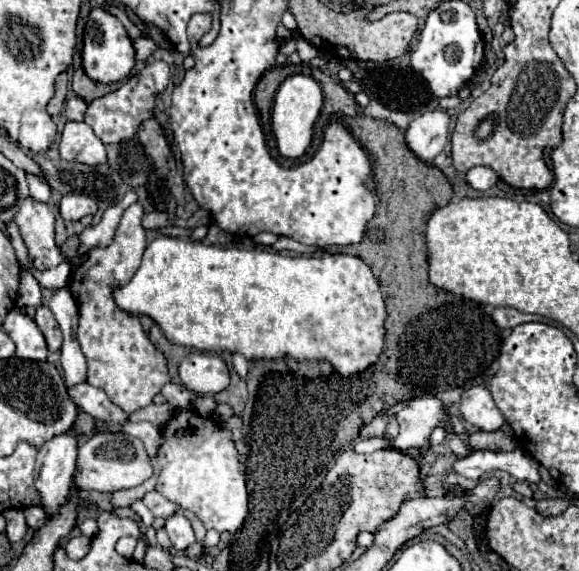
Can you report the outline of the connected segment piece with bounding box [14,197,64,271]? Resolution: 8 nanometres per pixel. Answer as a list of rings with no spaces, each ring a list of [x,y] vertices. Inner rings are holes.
[[[32,197],[24,199],[14,221],[20,227],[30,261],[38,271],[52,269],[64,261],[54,241],[54,213],[46,203],[38,203]]]

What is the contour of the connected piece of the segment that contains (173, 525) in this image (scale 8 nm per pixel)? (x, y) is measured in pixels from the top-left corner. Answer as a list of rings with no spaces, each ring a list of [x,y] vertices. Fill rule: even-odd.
[[[172,515],[168,517],[164,529],[168,531],[170,543],[176,551],[184,551],[188,545],[192,545],[196,541],[194,537],[194,529],[190,525],[190,521],[184,515]]]

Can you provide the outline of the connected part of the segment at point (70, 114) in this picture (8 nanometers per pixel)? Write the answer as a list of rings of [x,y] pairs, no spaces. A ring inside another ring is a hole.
[[[72,95],[66,103],[66,117],[68,119],[74,119],[74,121],[84,121],[84,113],[86,113],[86,107],[88,103],[78,97],[78,95]]]

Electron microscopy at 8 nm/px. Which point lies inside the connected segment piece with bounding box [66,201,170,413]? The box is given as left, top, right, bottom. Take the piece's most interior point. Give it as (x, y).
(121, 359)

